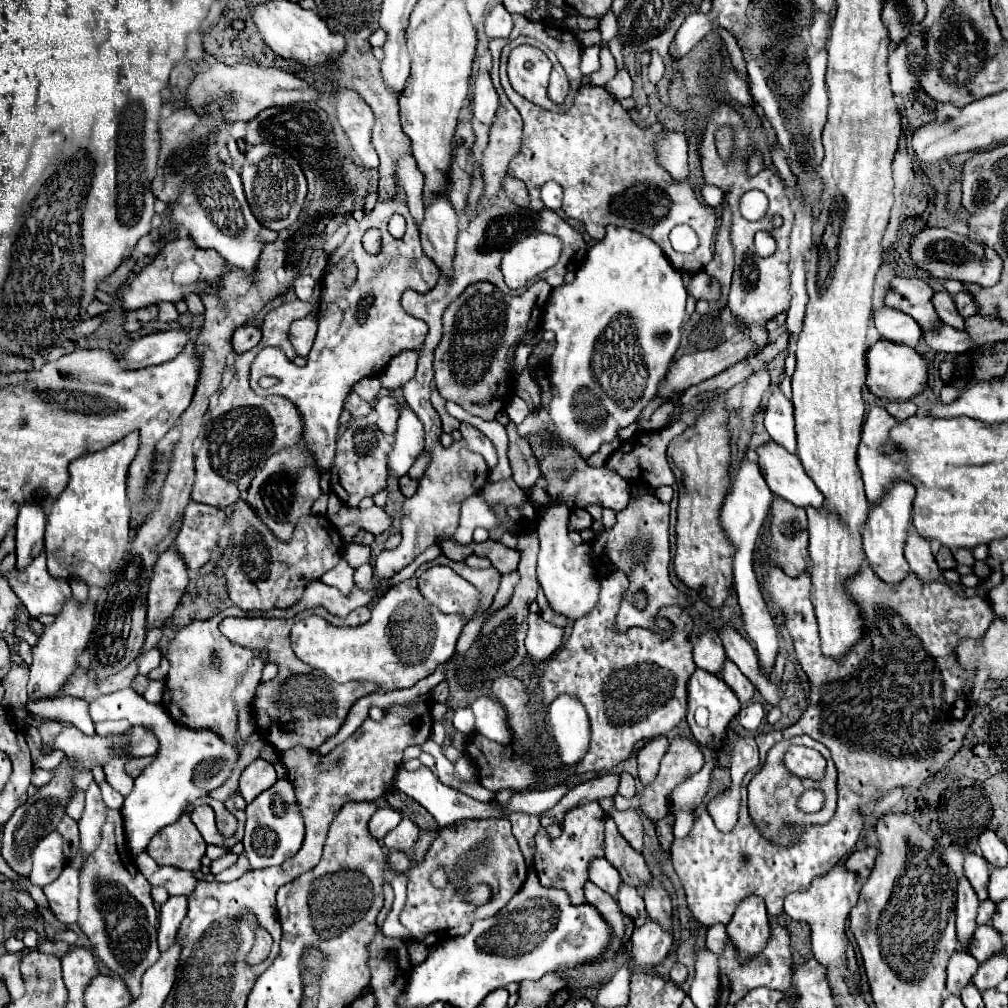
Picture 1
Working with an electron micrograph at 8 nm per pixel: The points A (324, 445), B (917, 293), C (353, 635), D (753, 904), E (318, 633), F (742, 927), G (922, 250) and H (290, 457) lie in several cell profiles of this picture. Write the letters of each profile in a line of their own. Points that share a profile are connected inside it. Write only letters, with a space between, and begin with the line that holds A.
A
B
C E
D F
G
H

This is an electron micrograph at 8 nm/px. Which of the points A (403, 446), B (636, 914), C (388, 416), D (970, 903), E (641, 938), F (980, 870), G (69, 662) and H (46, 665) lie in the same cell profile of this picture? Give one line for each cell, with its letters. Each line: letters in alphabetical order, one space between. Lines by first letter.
A
B
C
D
E
F
G H

